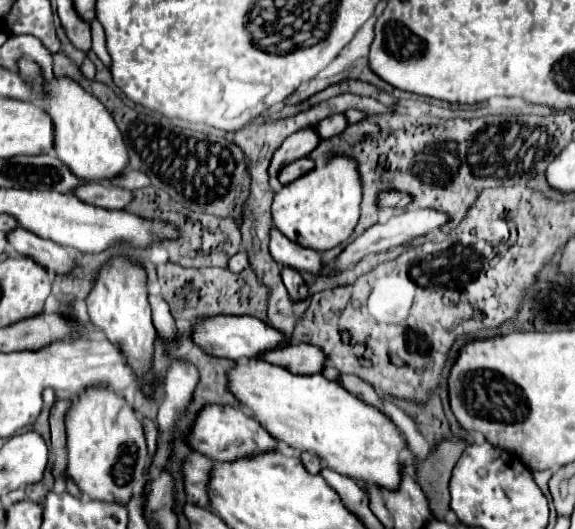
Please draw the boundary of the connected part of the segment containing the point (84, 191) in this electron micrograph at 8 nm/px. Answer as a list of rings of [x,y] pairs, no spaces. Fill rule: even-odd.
[[[98,182],[80,184],[80,188],[76,188],[74,196],[80,196],[80,200],[86,204],[102,206],[108,210],[122,210],[132,200],[132,192],[122,190],[114,184],[106,186],[106,184],[98,184]]]

